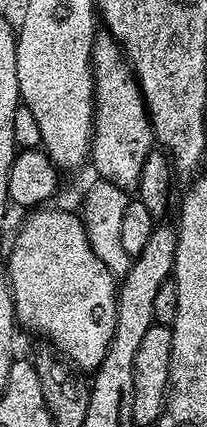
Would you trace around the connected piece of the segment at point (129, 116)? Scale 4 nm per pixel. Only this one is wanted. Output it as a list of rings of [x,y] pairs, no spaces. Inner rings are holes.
[[[116,41],[111,43],[111,48],[99,48],[94,42],[91,63],[95,84],[95,124],[89,160],[100,179],[113,182],[129,192],[140,180],[141,167],[155,144],[146,104],[130,64]]]

